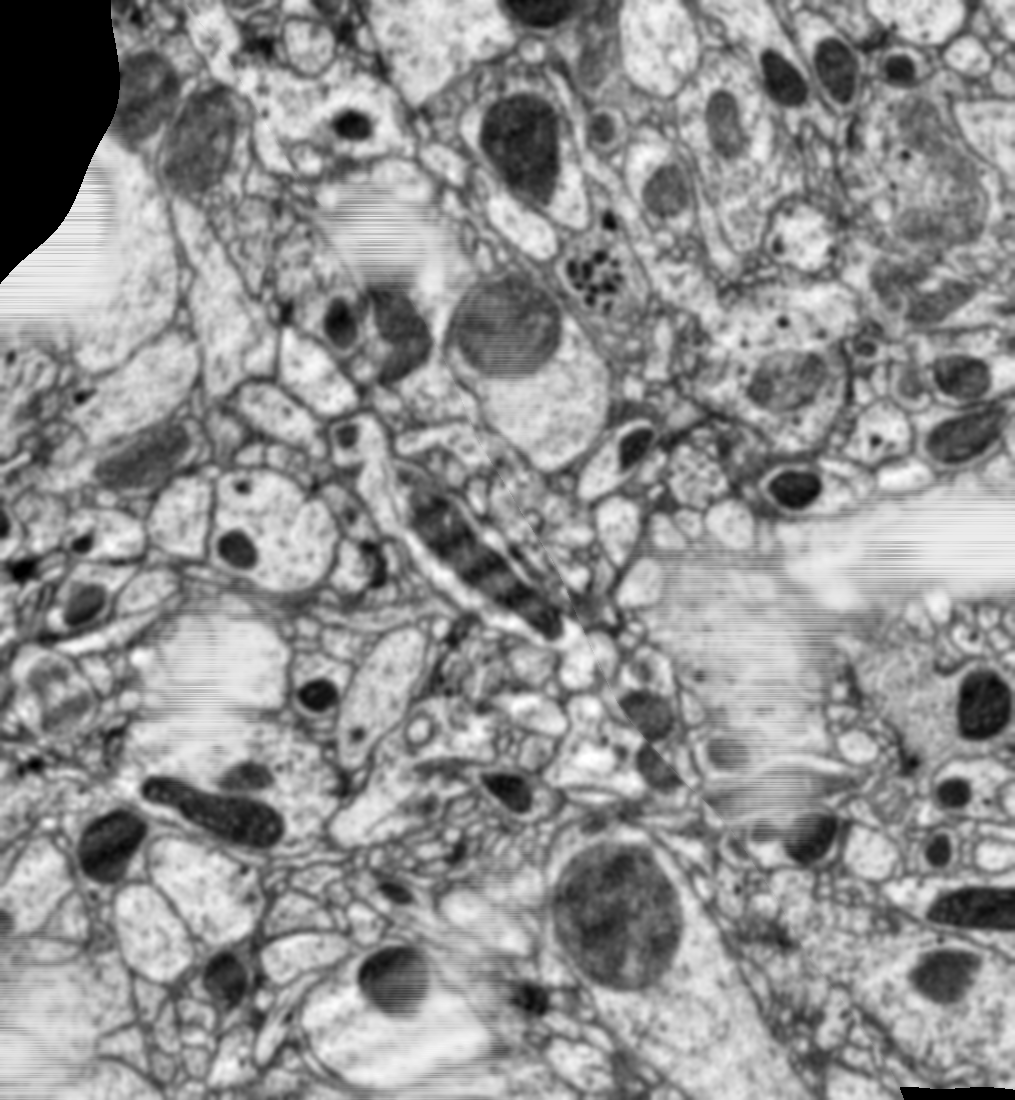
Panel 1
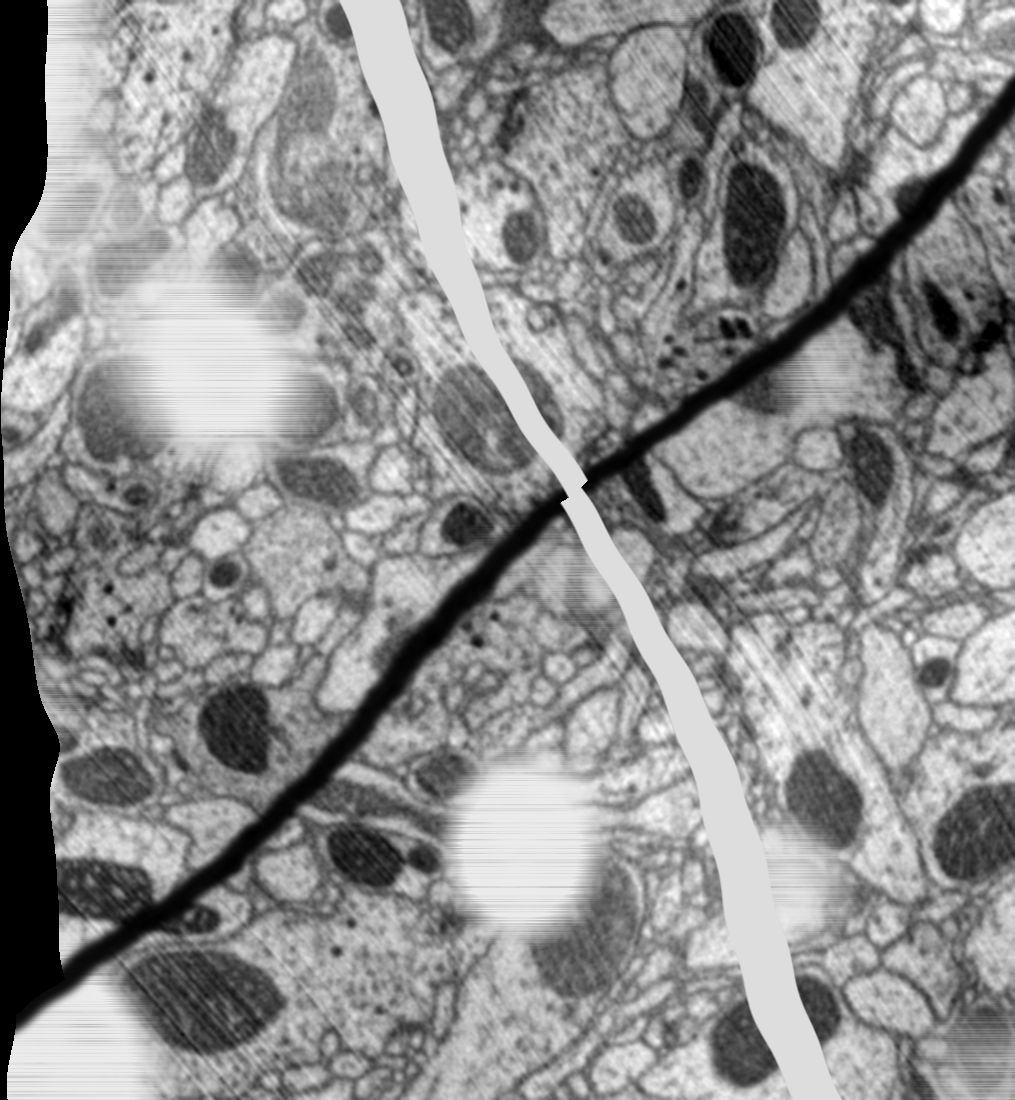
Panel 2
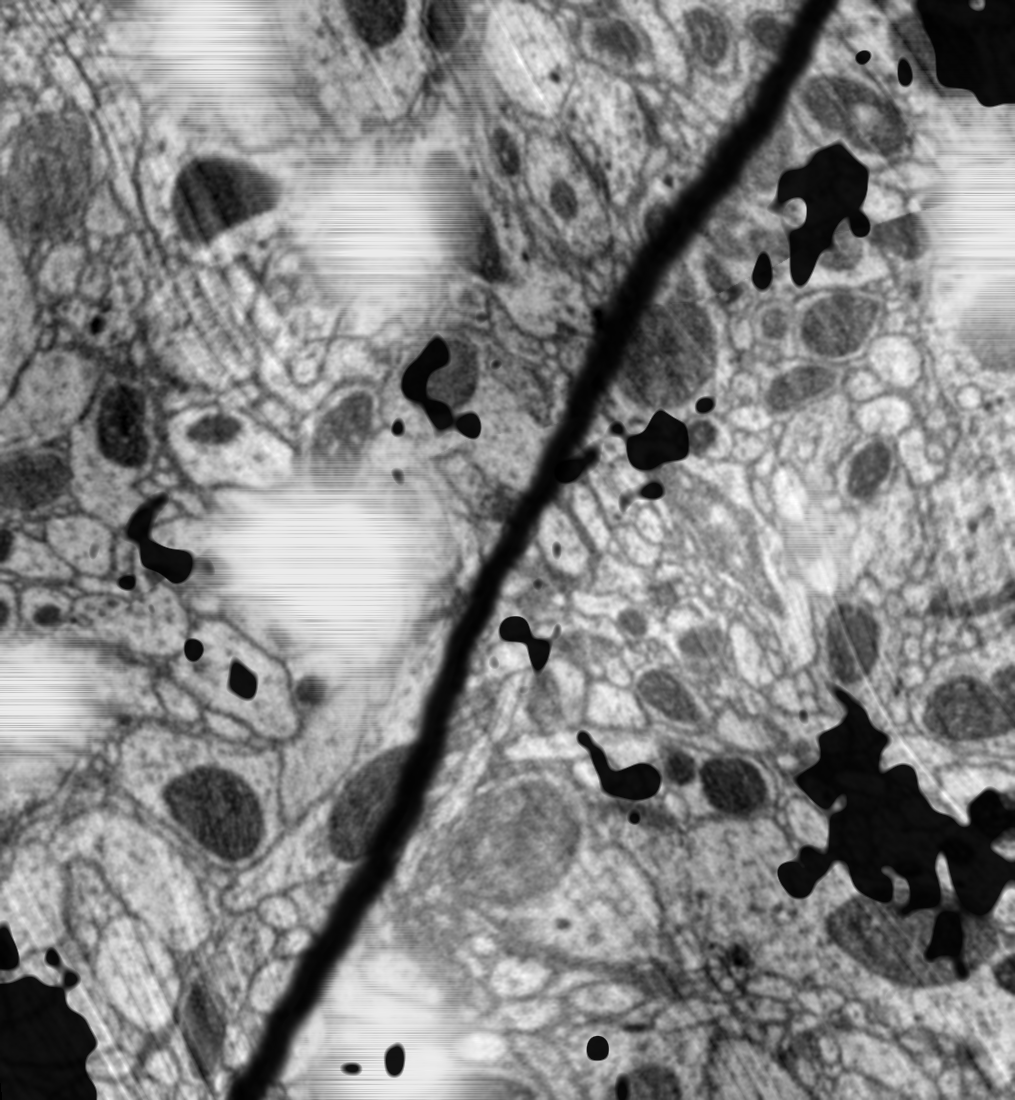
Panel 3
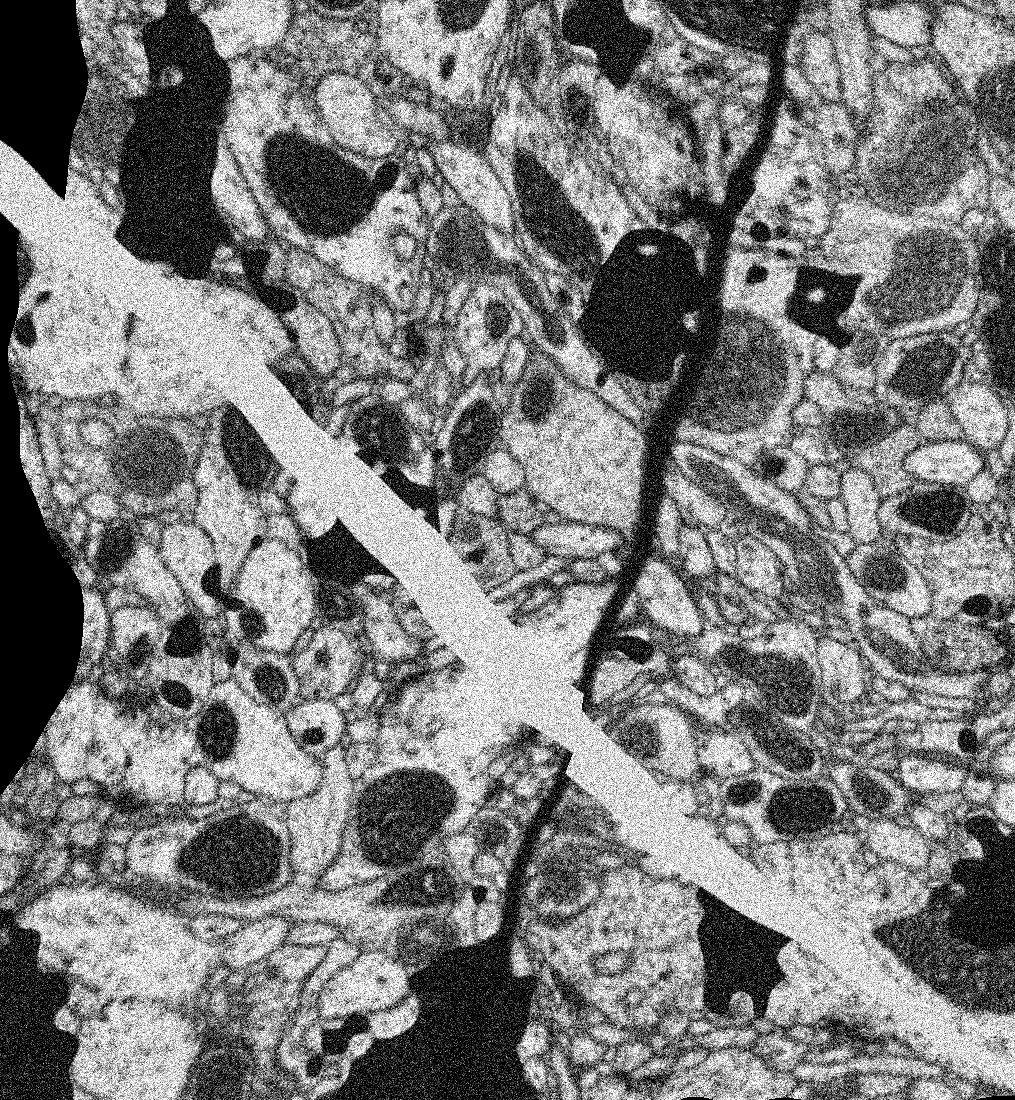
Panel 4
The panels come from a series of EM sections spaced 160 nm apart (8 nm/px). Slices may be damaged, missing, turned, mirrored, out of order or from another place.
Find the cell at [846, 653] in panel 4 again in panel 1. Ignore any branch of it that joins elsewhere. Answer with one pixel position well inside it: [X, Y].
[856, 746]

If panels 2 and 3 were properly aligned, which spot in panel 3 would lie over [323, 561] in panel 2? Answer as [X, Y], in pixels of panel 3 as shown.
[805, 456]

